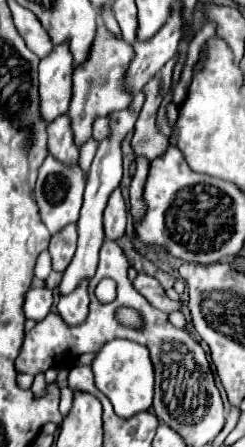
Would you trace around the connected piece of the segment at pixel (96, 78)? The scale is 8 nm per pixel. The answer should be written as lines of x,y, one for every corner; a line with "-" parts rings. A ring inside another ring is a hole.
99,24
95,46
91,48
91,62
87,62
87,66
83,66
83,70
73,72
73,98
71,98
67,116
71,120
73,140
75,140
77,148
81,148
91,138
91,122
95,116
107,116
111,110
123,110
123,108
131,106
133,94
129,94
125,90
123,78
127,76
127,68
129,68
133,56
135,56
135,50
131,44
127,44
123,40
115,40
113,36
109,36
105,26
-
109,54
111,54
111,58
115,56
115,60
109,62

